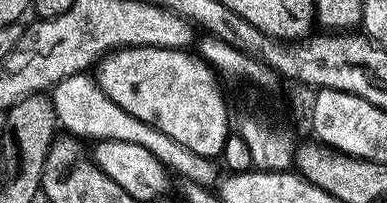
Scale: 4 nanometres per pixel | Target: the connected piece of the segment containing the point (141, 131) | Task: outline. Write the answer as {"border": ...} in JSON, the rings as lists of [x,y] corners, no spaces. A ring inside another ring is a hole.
{"border":[[[88,73],[76,74],[65,77],[52,89],[50,98],[56,110],[58,125],[67,130],[72,137],[89,138],[88,140],[105,141],[107,139],[125,140],[128,143],[142,145],[147,148],[168,171],[176,175],[189,178],[201,185],[209,186],[213,180],[216,181],[215,165],[210,159],[199,157],[181,144],[176,144],[169,136],[165,136],[150,125],[144,124],[141,120],[135,119],[123,108],[119,108],[97,86],[96,79]],[[175,171],[175,172],[174,172]]]}

